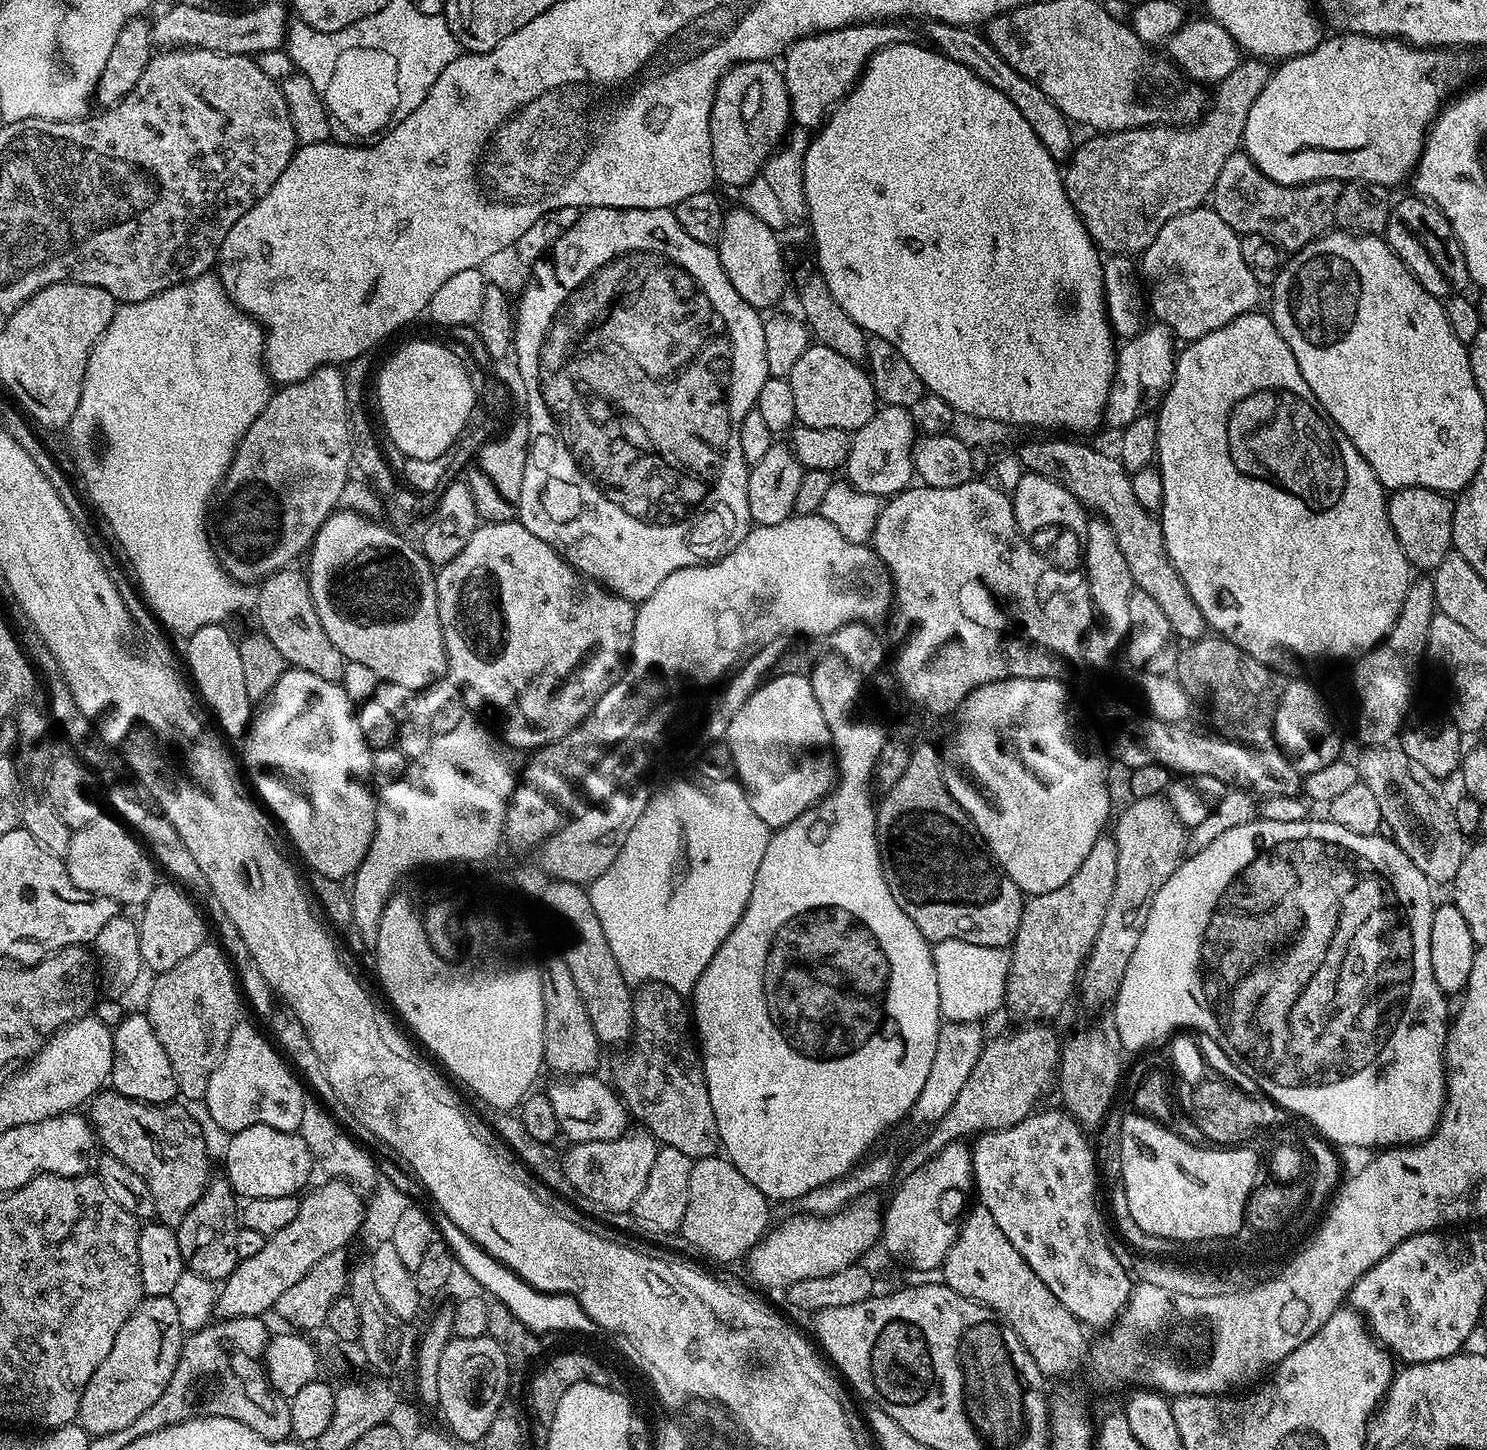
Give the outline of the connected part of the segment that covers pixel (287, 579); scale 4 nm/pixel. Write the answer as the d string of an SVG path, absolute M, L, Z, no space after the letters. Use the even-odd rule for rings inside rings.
M289 566L259 581L254 616L260 619L259 631L264 632L266 638L270 638L270 642L274 642L274 647L282 653L285 665L310 670L310 674L318 674L318 678L340 681L344 656L338 646L326 638L322 622L318 622L308 589L308 578L301 569L299 572L296 566Z

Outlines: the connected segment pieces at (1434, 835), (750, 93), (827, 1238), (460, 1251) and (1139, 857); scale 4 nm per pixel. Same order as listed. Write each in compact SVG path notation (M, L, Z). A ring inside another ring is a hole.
M1398 746L1369 747L1357 758L1356 765L1361 783L1373 791L1382 811L1383 825L1389 828L1387 831L1396 845L1431 883L1451 883L1464 857L1466 838L1458 829L1454 802L1443 786L1445 783Z
M772 60L742 62L728 69L718 82L710 110L710 142L717 181L743 186L761 175L768 157L790 128L792 107L784 73Z
M870 1203L841 1209L826 1217L813 1214L798 1216L777 1230L769 1231L746 1257L753 1278L770 1290L786 1290L794 1282L806 1278L826 1277L857 1263L876 1242L883 1231L882 1210Z
M441 1215L438 1220L438 1232L441 1239L451 1249L456 1257L457 1265L462 1272L466 1272L487 1295L492 1297L497 1303L502 1304L512 1312L516 1320L522 1322L529 1330L537 1334L544 1332L578 1332L580 1334L598 1334L599 1328L596 1323L586 1314L584 1307L577 1299L564 1293L540 1292L531 1284L526 1283L512 1269L505 1267L503 1263L489 1255L477 1246L468 1235L454 1222Z
M1164 796L1132 800L1115 817L1114 839L1118 846L1118 878L1114 878L1114 894L1110 906L1106 906L1106 918L1102 918L1102 930L1094 938L1094 946L1078 981L1078 996L1086 1005L1096 1008L1115 1001L1118 986L1122 986L1122 974L1138 947L1138 938L1150 918L1150 906L1166 878L1178 870L1186 858L1186 829L1183 822L1174 814Z

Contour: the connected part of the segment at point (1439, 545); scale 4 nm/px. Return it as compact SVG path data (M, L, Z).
M1398 488L1387 497L1387 502L1390 526L1394 526L1394 534L1402 546L1402 554L1406 554L1409 565L1413 569L1435 570L1442 558L1446 558L1446 554L1453 551L1453 501L1445 493L1429 488Z

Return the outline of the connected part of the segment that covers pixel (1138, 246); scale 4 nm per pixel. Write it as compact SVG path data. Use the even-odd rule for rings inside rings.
M1241 59L1237 68L1230 70L1230 74L1215 85L1216 97L1213 100L1211 97L1210 107L1194 126L1153 126L1092 134L1085 144L1077 143L1073 147L1062 172L1064 189L1097 249L1108 254L1142 254L1168 219L1194 211L1211 197L1214 182L1218 182L1218 173L1222 171L1222 162L1241 147L1250 106L1254 98L1262 94L1270 75L1267 66L1263 59Z

